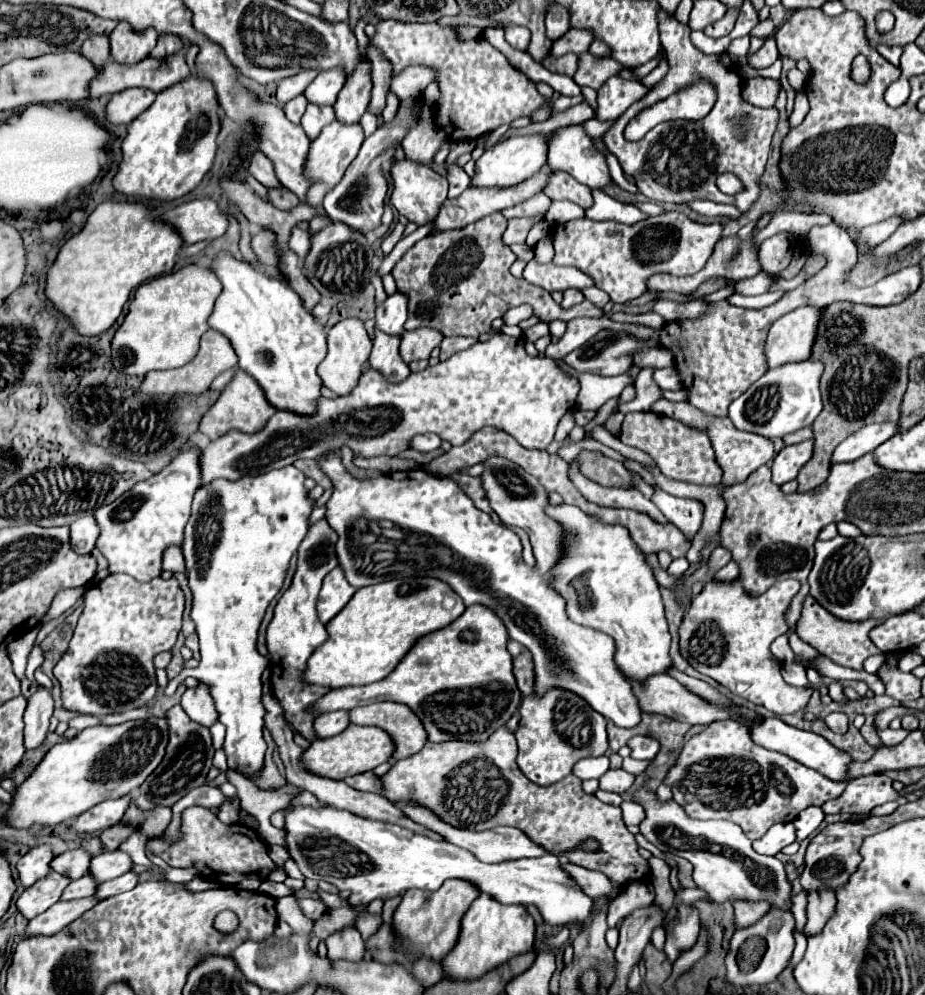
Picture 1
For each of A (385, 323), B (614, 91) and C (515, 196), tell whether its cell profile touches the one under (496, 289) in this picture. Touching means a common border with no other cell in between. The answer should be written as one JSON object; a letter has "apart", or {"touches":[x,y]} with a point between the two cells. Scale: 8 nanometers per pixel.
{"A":{"touches":[407,307]},"B":"apart","C":{"touches":[467,224]}}

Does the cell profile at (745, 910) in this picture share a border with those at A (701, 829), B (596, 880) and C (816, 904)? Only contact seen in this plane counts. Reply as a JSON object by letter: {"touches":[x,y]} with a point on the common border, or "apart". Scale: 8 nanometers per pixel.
{"A":{"touches":[754,901]},"B":"apart","C":"apart"}

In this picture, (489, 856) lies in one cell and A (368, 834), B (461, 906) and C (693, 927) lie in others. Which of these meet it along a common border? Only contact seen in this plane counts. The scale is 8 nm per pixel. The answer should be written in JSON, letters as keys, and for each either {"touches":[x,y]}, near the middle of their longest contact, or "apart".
{"A":{"touches":[492,862]},"B":"apart","C":"apart"}

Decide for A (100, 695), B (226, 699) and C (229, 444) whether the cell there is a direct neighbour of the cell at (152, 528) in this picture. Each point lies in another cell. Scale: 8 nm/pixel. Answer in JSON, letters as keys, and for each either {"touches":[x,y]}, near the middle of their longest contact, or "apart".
{"A":{"touches":[134,578]},"B":{"touches":[189,514]},"C":{"touches":[200,468]}}

